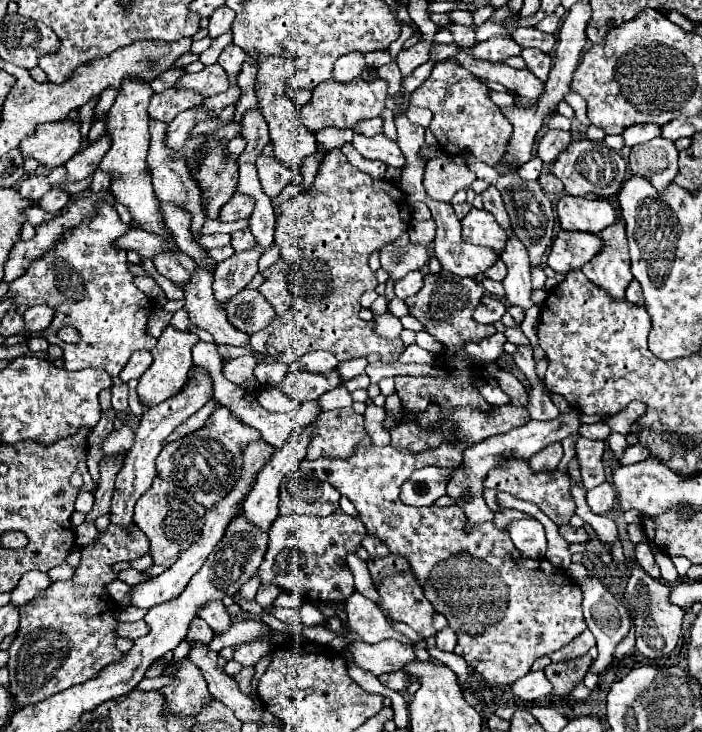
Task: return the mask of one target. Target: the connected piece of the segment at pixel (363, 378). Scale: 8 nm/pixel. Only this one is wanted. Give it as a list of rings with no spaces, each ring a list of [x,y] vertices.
[[[365,373],[342,383],[342,385],[344,385],[351,393],[358,389],[366,390],[370,384],[371,384],[370,379]]]

